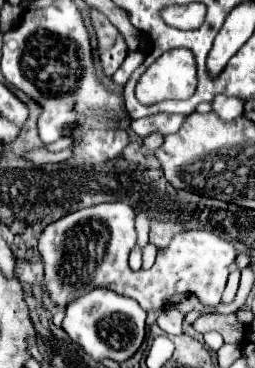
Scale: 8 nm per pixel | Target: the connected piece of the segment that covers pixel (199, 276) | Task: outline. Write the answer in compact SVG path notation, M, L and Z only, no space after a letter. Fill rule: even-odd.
M108 202L76 210L46 226L38 240L38 250L42 254L46 290L52 302L56 306L66 306L70 300L94 288L108 288L134 298L148 312L162 308L172 294L178 293L198 296L204 304L220 304L230 268L238 254L234 244L214 232L186 230L176 234L166 250L158 250L150 270L132 272L128 254L137 243L135 217L136 210L126 202Z

